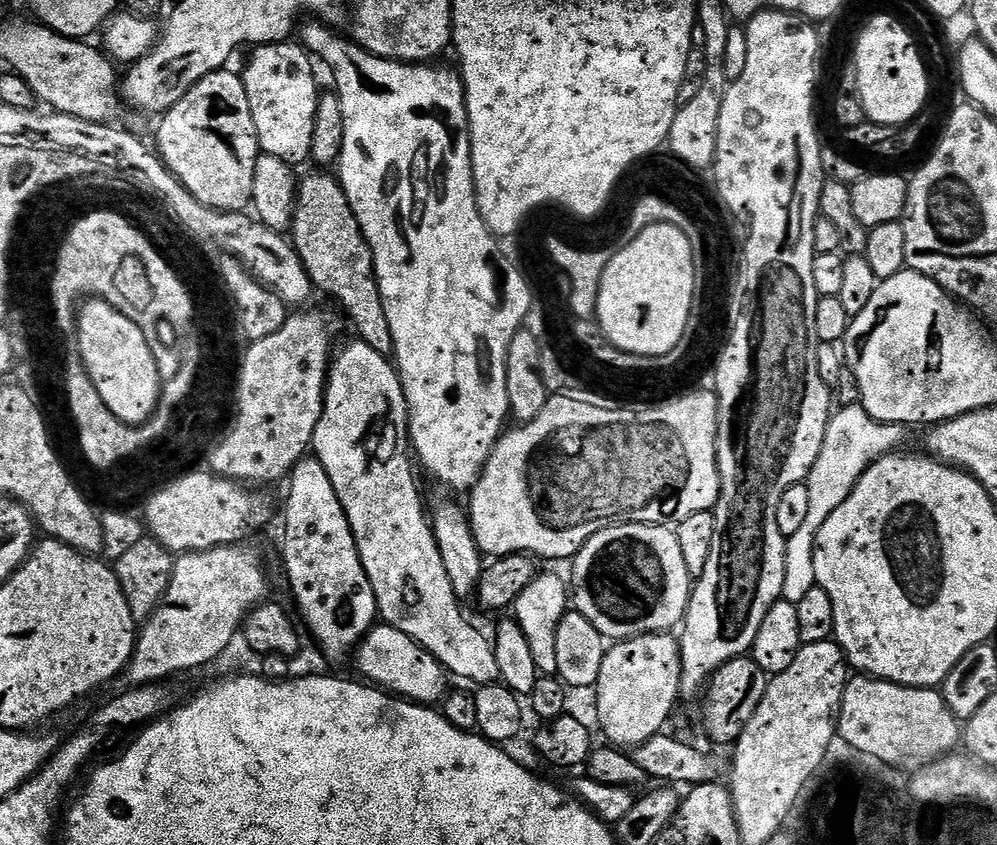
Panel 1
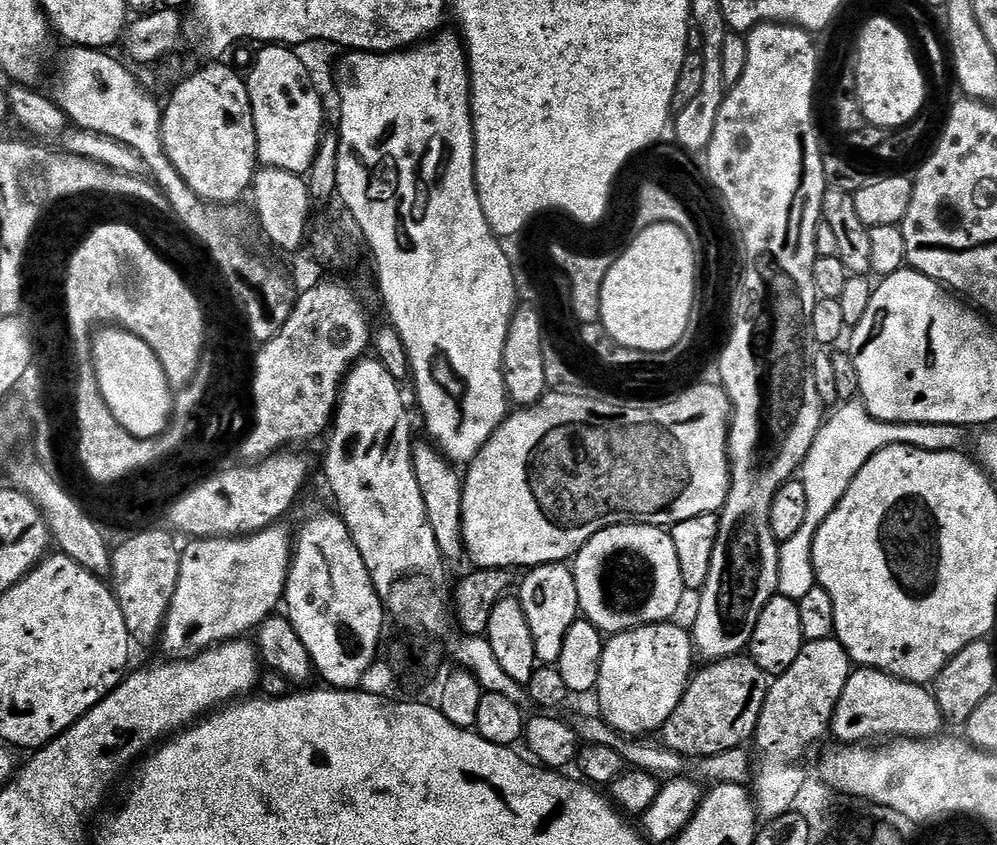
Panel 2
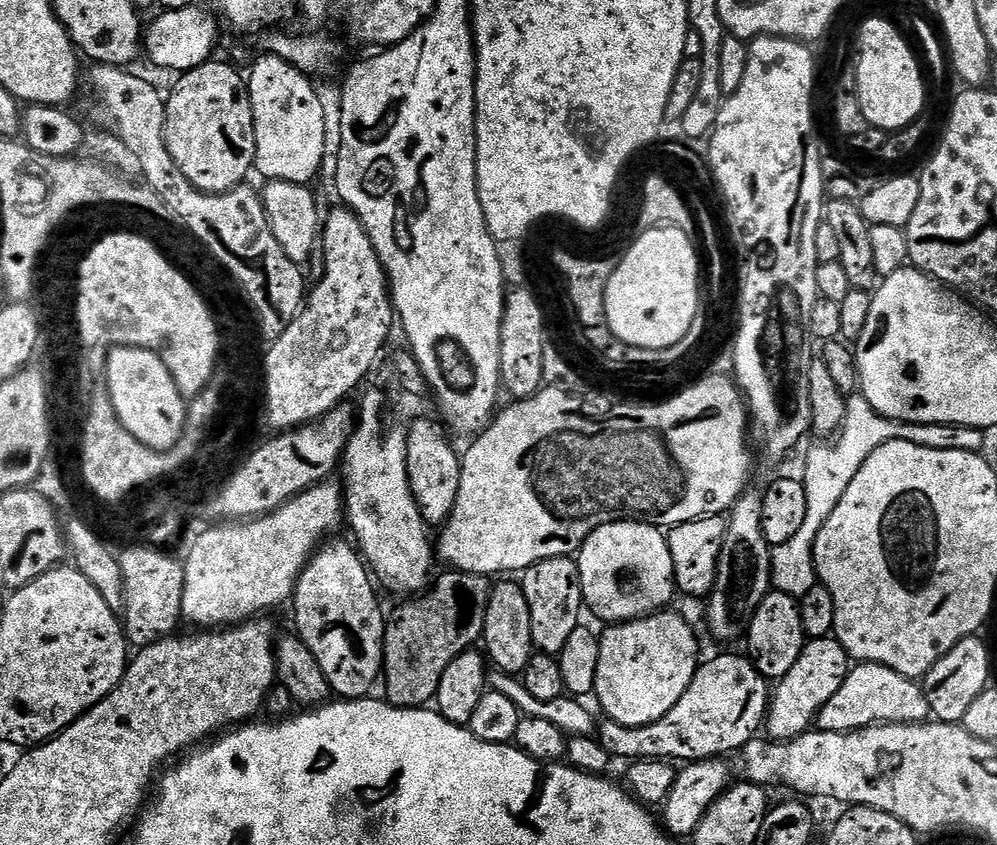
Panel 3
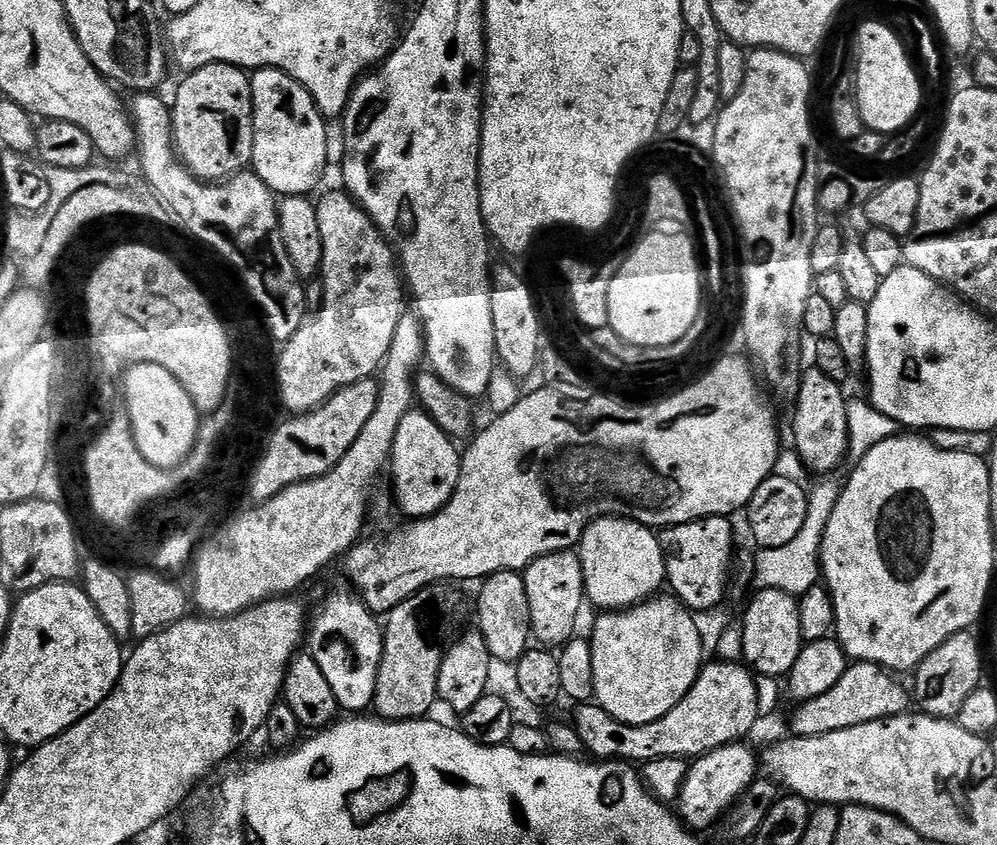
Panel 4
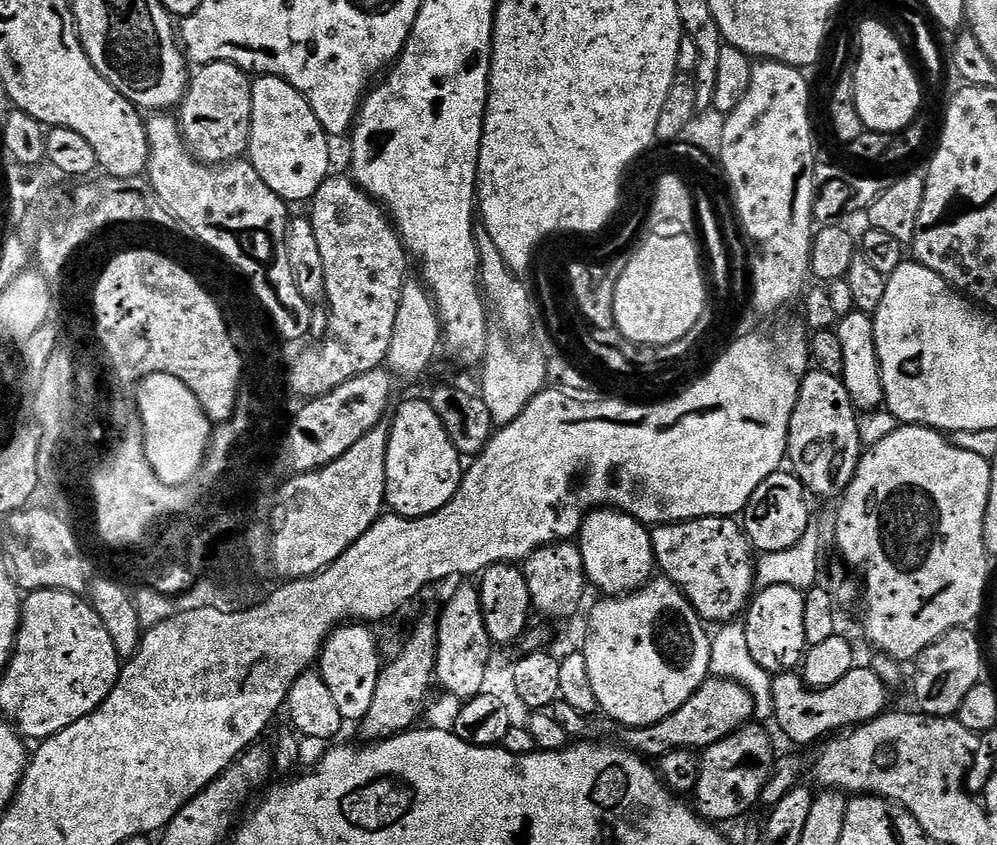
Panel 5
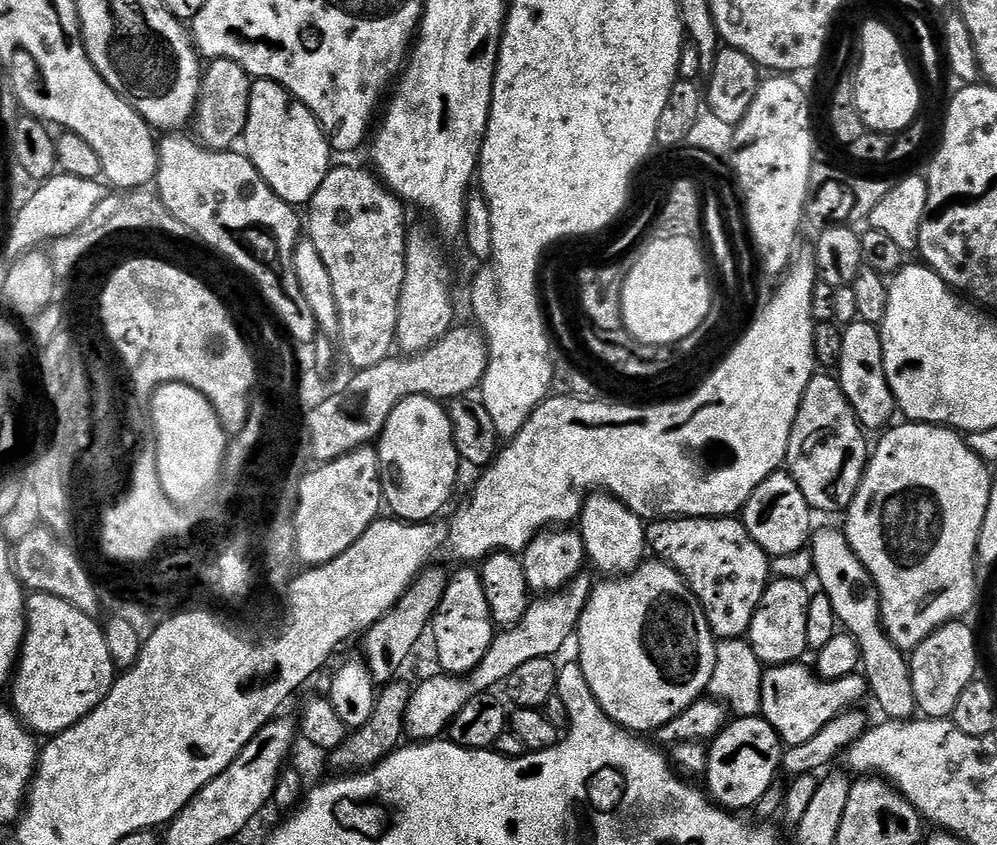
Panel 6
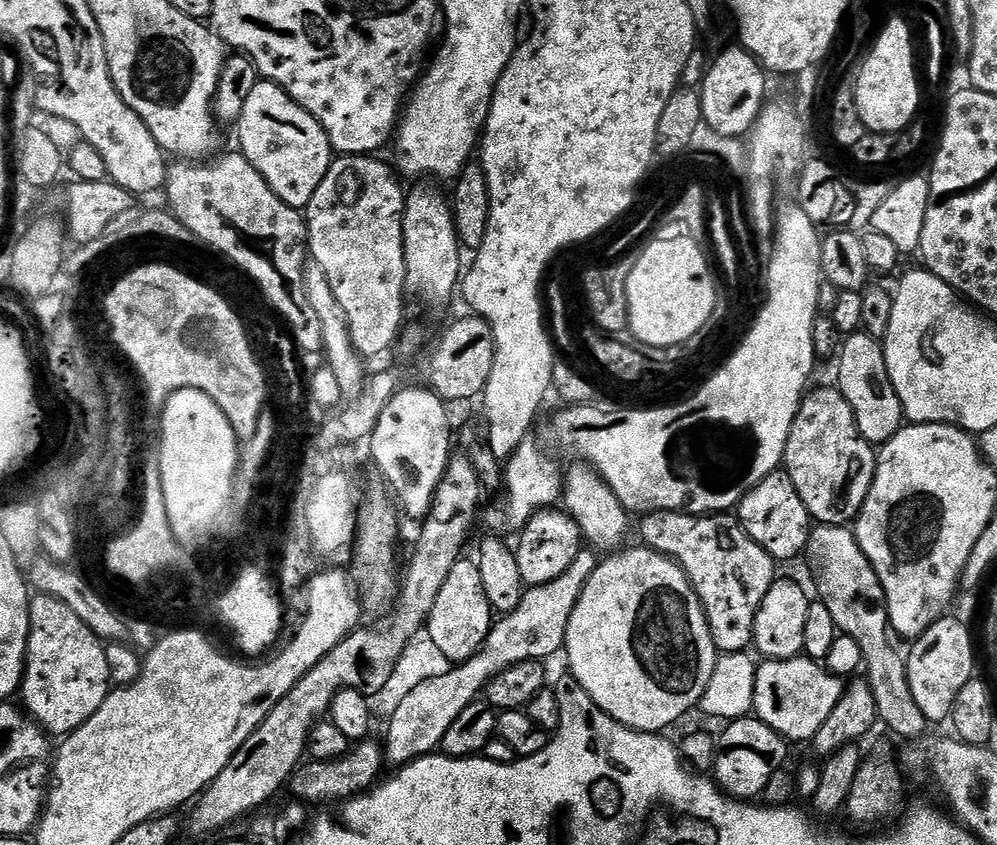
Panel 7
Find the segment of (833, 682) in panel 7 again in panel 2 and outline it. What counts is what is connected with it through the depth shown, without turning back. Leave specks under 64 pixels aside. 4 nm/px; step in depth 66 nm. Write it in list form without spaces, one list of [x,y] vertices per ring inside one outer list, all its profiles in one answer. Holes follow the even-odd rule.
[[[857,667],[846,682],[845,689],[842,690],[840,701],[838,702],[834,714],[832,715],[831,735],[837,736],[841,745],[864,744],[865,742],[880,742],[885,738],[907,738],[909,740],[926,740],[936,738],[941,735],[946,721],[936,699],[925,685],[911,684],[905,680],[899,680],[897,676],[887,676],[884,672],[879,672],[877,668]]]

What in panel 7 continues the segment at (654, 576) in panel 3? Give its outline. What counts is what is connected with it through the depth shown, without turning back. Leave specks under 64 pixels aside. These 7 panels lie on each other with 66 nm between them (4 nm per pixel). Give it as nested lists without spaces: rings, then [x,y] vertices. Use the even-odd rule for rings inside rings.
[[[576,462],[573,465],[569,472],[567,469],[562,480],[563,507],[568,515],[574,518],[574,522],[580,527],[581,537],[591,547],[604,554],[611,553],[625,543],[623,540],[628,532],[630,513],[595,468],[584,462]]]

